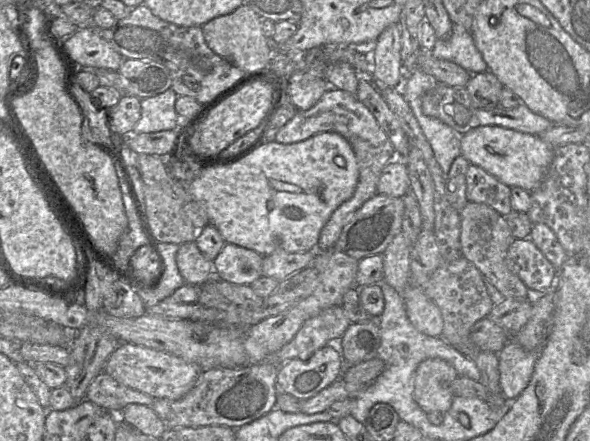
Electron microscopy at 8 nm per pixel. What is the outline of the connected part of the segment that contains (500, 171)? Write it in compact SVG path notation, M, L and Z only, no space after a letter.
M488 125L471 129L461 136L461 155L500 182L528 192L542 182L554 157L554 147L538 135L518 132L501 126Z

